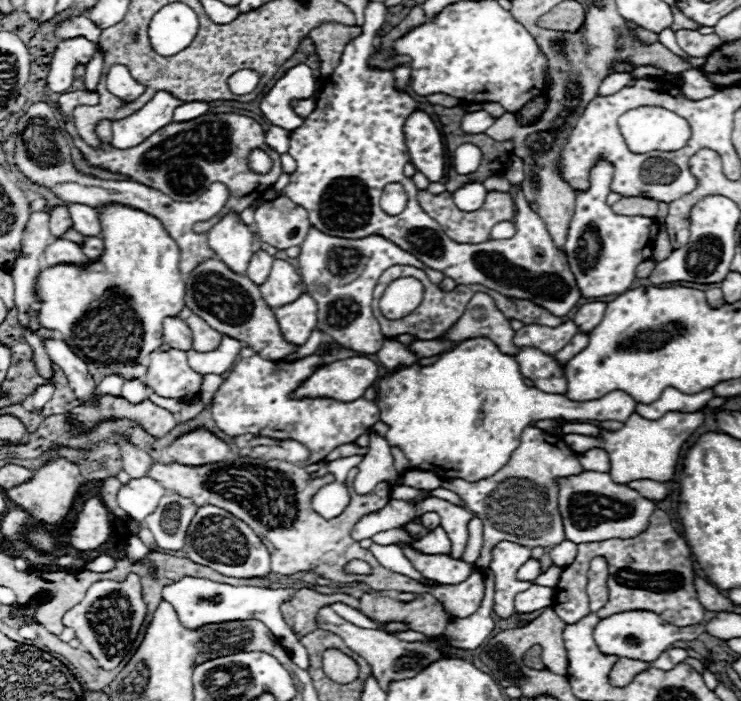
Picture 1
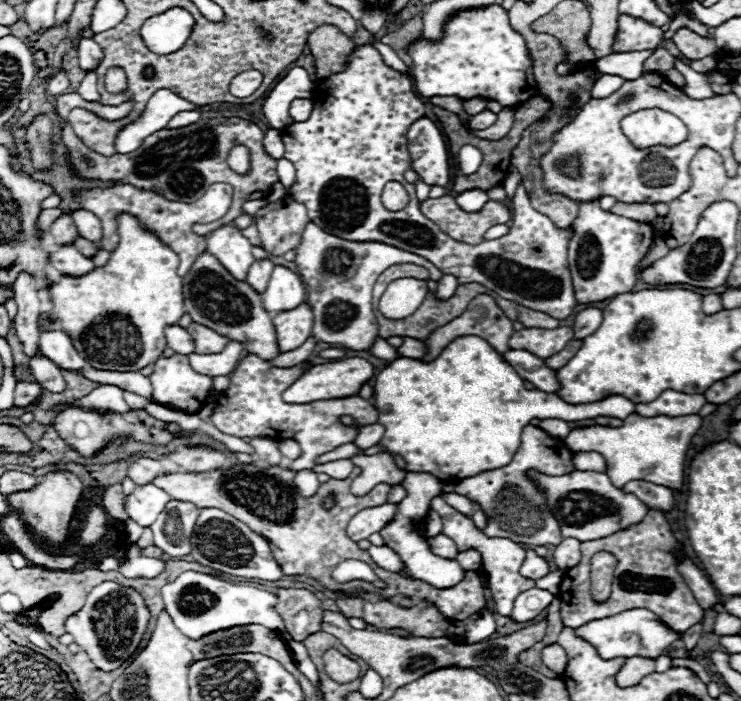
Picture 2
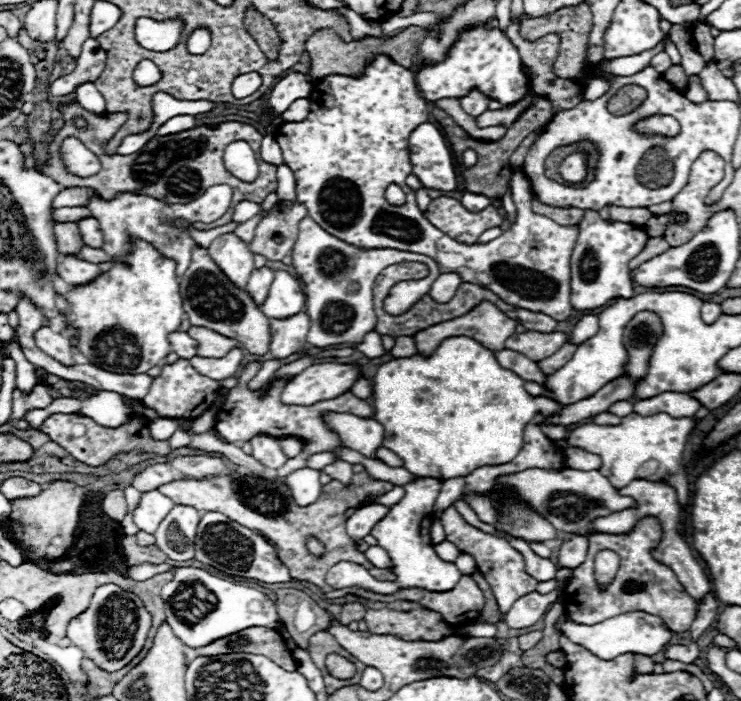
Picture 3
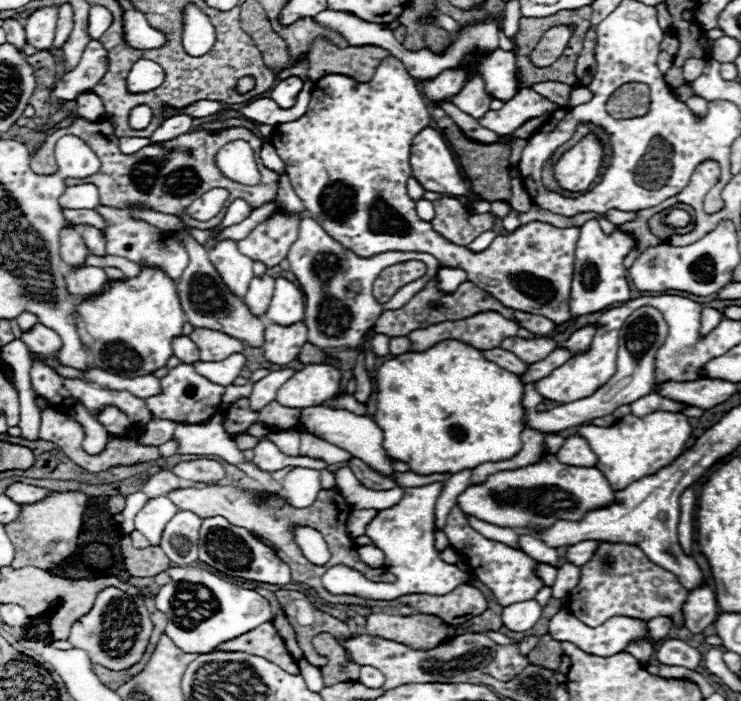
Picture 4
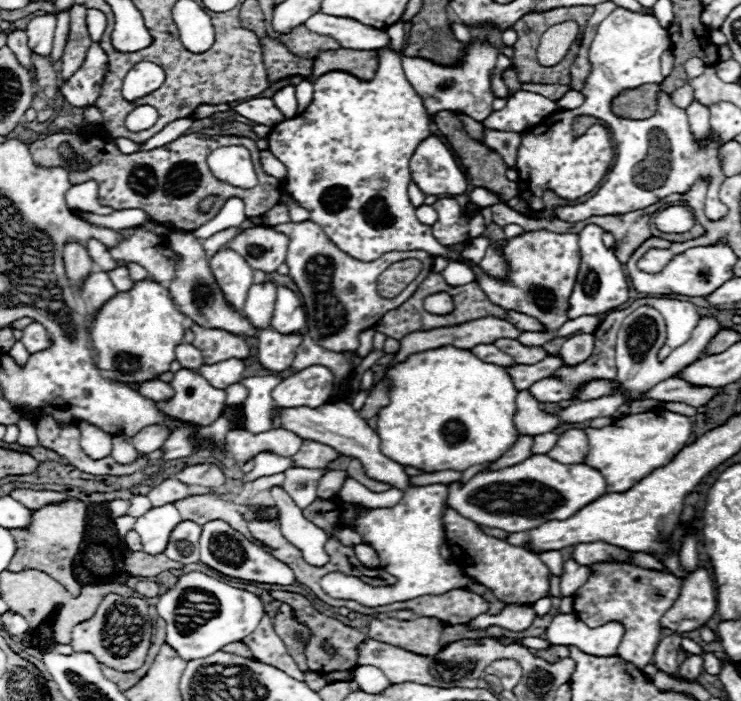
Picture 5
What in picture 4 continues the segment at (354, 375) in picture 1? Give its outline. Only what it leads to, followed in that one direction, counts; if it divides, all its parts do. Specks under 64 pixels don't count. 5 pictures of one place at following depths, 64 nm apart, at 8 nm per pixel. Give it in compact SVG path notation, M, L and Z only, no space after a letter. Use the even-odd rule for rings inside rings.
M308 364L298 370L276 392L276 400L288 408L318 406L328 398L334 398L340 390L342 370L330 364Z

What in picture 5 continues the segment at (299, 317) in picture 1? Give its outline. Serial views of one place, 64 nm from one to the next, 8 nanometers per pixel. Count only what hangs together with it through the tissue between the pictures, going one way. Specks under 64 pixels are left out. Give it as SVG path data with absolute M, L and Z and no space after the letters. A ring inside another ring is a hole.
M264 328L258 336L258 360L272 372L284 372L292 366L296 350L302 342L302 332L280 334L274 328Z

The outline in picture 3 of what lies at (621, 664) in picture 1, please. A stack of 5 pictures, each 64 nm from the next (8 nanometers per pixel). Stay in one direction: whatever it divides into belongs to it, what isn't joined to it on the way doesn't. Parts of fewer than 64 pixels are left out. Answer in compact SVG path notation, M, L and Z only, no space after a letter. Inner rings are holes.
M636 654L636 656L634 656L634 668L636 668L636 672L640 672L640 674L650 674L650 672L652 672L650 668L654 668L654 662L652 662L650 656Z

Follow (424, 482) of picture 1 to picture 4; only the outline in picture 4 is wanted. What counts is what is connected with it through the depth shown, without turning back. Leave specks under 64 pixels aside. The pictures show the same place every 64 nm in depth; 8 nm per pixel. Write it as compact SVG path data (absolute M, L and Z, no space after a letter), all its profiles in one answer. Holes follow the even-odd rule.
M432 482L426 486L416 486L416 488L406 488L404 490L404 498L392 506L382 510L372 524L368 524L366 528L366 536L372 538L372 542L384 552L386 556L386 566L388 570L396 576L394 586L382 586L380 590L380 600L394 600L398 596L404 594L446 594L462 583L468 583L477 587L488 600L488 608L482 612L482 616L476 616L472 626L478 628L486 628L486 630L498 630L500 622L496 620L496 616L500 618L502 614L502 606L496 602L492 590L488 586L484 586L478 578L474 581L471 574L464 574L458 570L456 564L446 564L444 560L440 560L440 554L434 546L434 508L436 508L436 500L442 492L444 484L442 482Z

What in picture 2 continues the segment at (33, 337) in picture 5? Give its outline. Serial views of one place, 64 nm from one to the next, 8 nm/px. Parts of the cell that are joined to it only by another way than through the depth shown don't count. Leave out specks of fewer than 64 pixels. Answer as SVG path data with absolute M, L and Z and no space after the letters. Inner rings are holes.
M60 330L42 332L40 334L40 348L62 370L80 370L80 368L86 366L86 362L74 350L70 338Z

